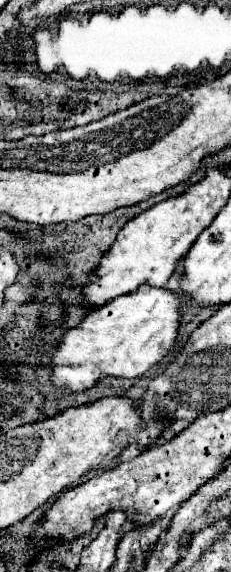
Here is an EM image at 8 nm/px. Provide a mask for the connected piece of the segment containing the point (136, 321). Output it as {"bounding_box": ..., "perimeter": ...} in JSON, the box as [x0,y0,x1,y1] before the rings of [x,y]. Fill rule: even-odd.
{"bounding_box":[52,286,182,390],"perimeter":[[[140,286],[132,294],[118,296],[92,310],[84,322],[66,332],[52,356],[52,382],[60,390],[86,390],[104,376],[136,378],[160,362],[178,336],[182,294],[156,286]]]}

